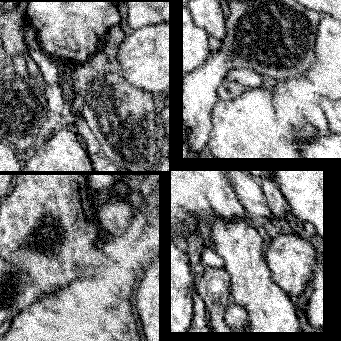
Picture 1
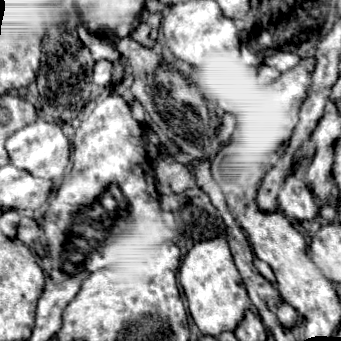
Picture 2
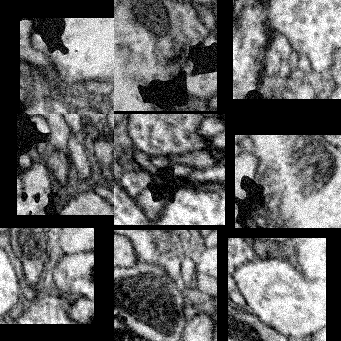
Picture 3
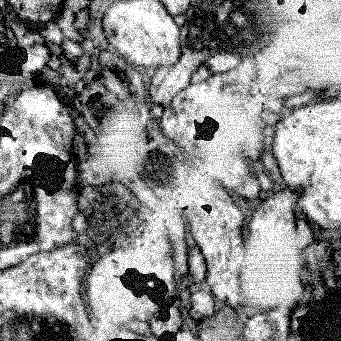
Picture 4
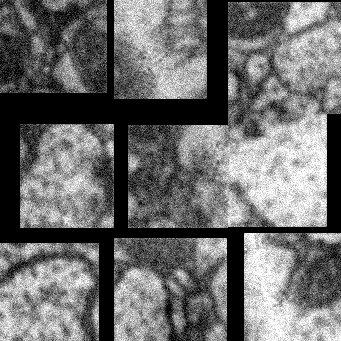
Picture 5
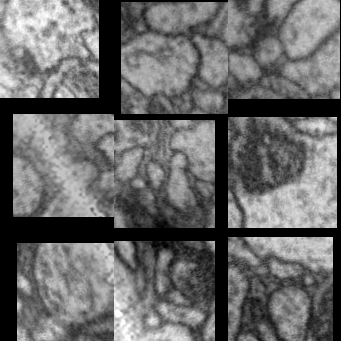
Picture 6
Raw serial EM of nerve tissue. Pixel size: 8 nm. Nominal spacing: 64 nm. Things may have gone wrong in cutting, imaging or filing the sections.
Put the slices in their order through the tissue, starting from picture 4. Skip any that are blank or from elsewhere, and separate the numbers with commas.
4, 2, 1, 5, 6, 3

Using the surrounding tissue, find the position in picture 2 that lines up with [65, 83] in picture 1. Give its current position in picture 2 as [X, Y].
[108, 59]

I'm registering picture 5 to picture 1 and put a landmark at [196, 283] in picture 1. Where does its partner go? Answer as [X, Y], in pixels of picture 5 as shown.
[176, 305]

